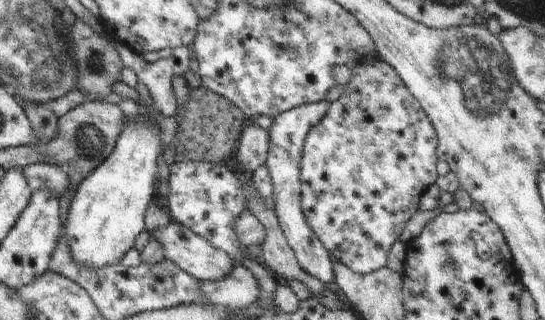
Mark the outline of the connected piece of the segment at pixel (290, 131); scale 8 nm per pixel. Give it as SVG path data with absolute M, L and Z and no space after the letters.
M323 100L302 105L301 107L291 109L291 111L277 115L270 129L270 157L266 163L271 177L274 179L274 195L272 197L275 203L274 210L276 211L285 237L291 249L295 251L301 267L313 277L323 281L324 284L333 281L333 275L338 270L338 266L330 261L330 255L323 247L323 241L315 235L313 229L311 229L311 225L307 223L307 217L305 217L305 213L303 213L301 201L300 177L307 136L316 125L319 125L319 123L323 121L323 114L325 110L329 109L330 103Z

